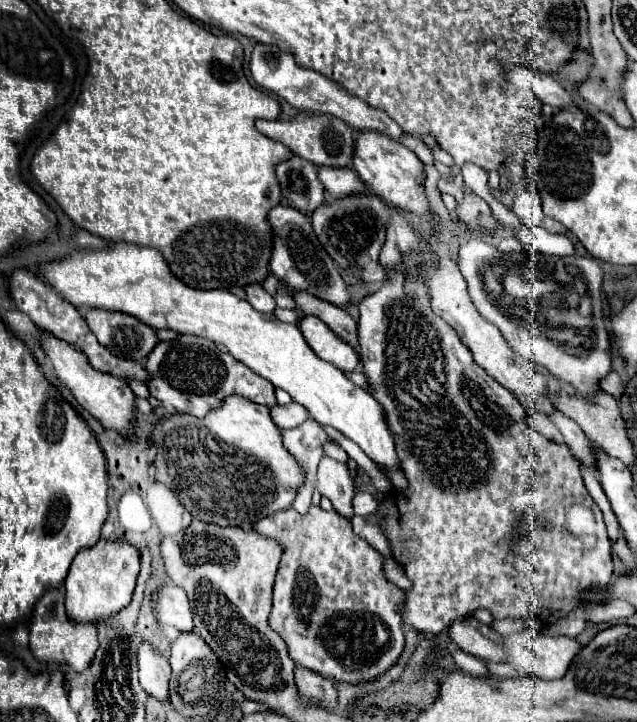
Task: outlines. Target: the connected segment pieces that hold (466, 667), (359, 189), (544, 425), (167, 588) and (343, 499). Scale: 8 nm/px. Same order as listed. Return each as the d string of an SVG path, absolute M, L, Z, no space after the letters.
M454 648L452 658L454 658L454 662L458 664L458 668L460 668L462 672L470 674L470 676L480 676L480 678L488 678L488 676L492 676L492 674L488 672L486 664L484 664L480 658L474 658L474 656L462 652L460 648Z
M320 166L318 168L318 178L326 188L326 198L336 200L336 198L346 198L348 194L364 194L366 186L360 182L360 176L352 168L328 168Z
M532 410L532 412L530 412L530 426L532 426L540 436L544 436L544 438L548 438L548 440L554 440L554 442L558 442L558 444L564 444L564 438L562 438L560 430L552 424L552 420L550 420L544 412Z
M164 584L152 600L156 600L156 616L162 624L172 626L178 632L194 632L190 604L182 588L174 584Z
M324 456L318 466L318 490L322 496L330 498L334 510L340 512L344 518L354 516L352 498L356 496L356 488L346 464Z

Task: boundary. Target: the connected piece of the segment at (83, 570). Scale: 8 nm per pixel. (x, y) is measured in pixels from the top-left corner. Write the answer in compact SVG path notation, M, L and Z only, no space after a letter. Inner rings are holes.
M100 538L94 546L76 554L66 576L66 612L74 622L102 622L120 612L132 600L136 576L140 572L140 550L122 540Z

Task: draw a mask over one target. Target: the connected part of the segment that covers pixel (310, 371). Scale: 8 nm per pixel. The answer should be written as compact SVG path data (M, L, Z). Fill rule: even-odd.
M110 242L108 250L96 252L82 248L62 262L44 264L42 280L74 306L86 304L132 314L152 328L170 328L180 334L204 336L226 346L236 360L270 380L276 388L286 390L316 422L332 426L348 440L356 442L376 466L400 470L400 458L384 406L380 406L368 390L356 386L340 368L318 358L312 348L308 348L296 324L286 324L274 314L258 312L248 300L240 300L228 290L196 290L184 286L184 282L168 270L160 250L126 242Z

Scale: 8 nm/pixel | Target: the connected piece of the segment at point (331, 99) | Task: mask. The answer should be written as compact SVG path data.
M256 44L252 58L250 58L250 72L252 72L254 82L260 88L284 98L288 104L292 104L298 110L304 110L310 114L332 114L332 116L344 120L346 124L350 124L358 132L374 130L374 132L380 132L394 140L400 140L402 136L414 136L414 134L404 134L404 130L400 130L400 126L394 120L390 120L382 110L370 108L370 106L366 106L366 102L346 94L336 82L328 80L324 74L298 66L296 60L292 58L292 54L280 50L278 46Z

